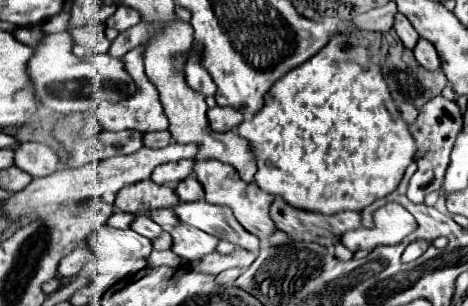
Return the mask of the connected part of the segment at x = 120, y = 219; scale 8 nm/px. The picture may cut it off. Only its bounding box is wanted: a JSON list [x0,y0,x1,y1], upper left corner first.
[108,210,136,228]

